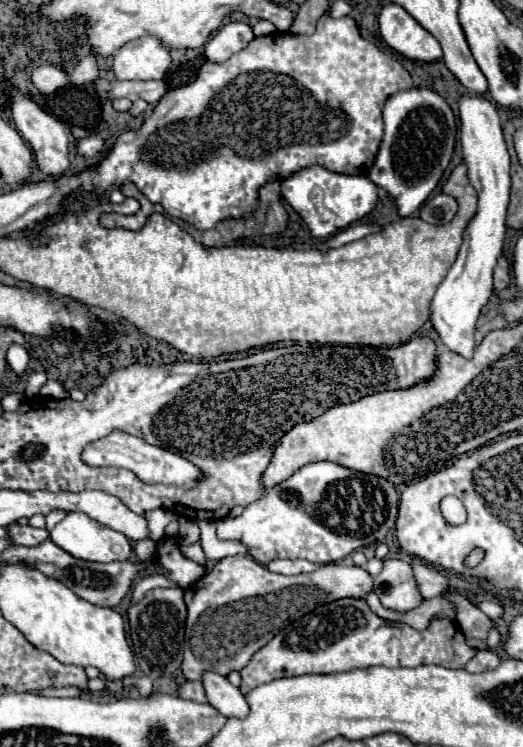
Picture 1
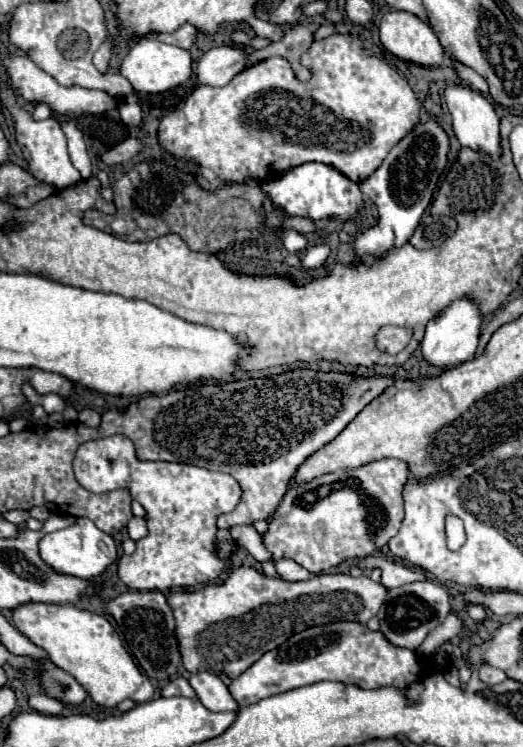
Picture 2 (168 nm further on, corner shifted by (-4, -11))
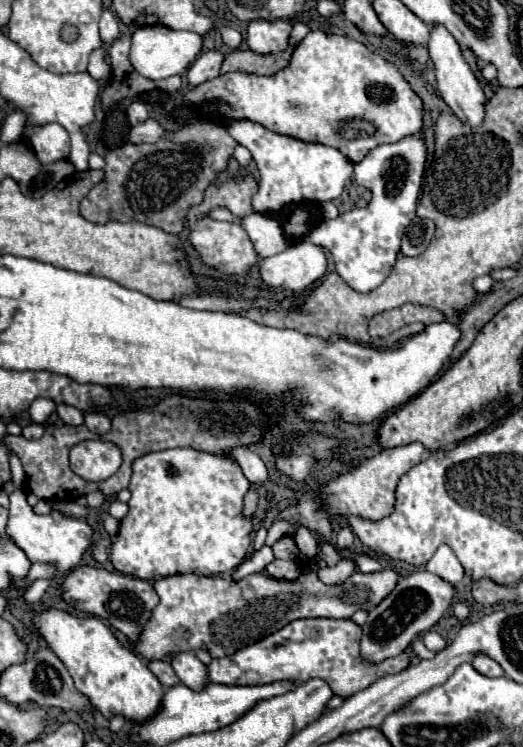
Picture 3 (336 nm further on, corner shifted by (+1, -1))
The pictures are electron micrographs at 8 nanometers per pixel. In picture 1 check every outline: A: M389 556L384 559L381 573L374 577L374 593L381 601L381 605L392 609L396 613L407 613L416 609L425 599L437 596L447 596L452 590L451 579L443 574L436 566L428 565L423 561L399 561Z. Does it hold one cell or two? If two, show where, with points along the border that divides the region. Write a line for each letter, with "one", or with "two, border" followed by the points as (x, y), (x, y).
A: two, border (411, 561), (412, 573), (418, 591), (424, 599)

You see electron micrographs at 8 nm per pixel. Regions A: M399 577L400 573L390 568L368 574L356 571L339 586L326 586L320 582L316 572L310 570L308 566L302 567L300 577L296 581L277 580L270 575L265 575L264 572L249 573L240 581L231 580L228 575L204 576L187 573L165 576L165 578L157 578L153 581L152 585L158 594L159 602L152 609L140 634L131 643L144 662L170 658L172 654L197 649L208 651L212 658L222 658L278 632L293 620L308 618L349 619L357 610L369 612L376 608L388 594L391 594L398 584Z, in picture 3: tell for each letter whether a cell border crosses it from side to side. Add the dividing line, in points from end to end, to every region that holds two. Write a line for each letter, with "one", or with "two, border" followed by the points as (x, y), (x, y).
A: one

